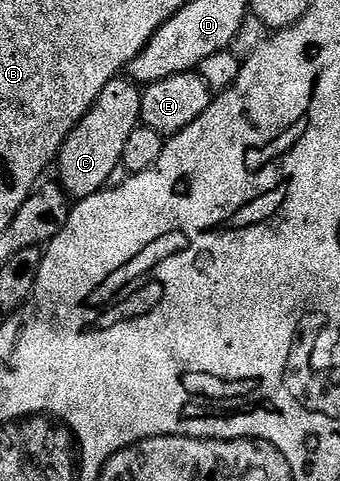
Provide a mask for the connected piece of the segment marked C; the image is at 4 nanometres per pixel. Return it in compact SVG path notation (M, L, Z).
M128 78L107 82L107 86L103 86L103 94L99 94L93 104L93 109L65 140L59 157L59 183L74 201L85 200L102 191L112 181L109 179L119 172L123 146L141 124L141 93L142 89Z

